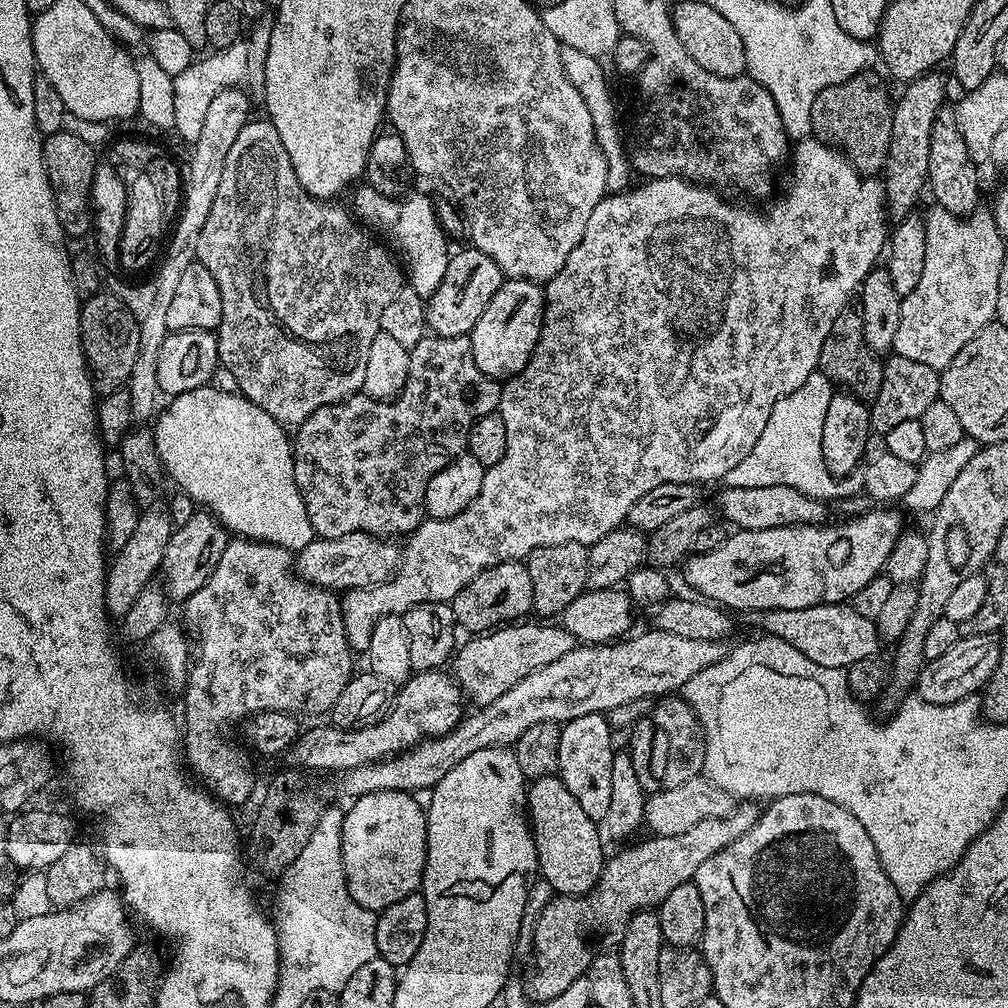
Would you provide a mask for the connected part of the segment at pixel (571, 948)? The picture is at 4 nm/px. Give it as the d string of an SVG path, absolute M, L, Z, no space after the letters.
M740 802L732 809L732 813L722 818L708 818L706 822L698 822L698 826L690 826L690 830L682 834L669 836L652 836L641 844L616 856L605 863L602 874L592 891L586 896L553 895L545 908L539 909L536 925L532 928L532 973L526 983L526 995L529 1000L549 1000L558 998L575 980L581 979L587 973L588 967L596 956L603 952L613 951L624 937L628 929L628 919L641 910L655 909L677 886L695 881L698 866L706 862L706 858L714 858L718 850L726 850L730 842L742 838L746 830L754 826L760 816L761 809L752 802Z

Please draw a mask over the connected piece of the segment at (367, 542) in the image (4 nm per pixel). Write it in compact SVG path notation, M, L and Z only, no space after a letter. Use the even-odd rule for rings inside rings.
M355 532L354 534L342 534L342 538L319 538L310 542L301 552L295 553L294 571L300 579L308 584L314 584L317 588L327 588L329 590L347 590L349 588L369 588L375 584L380 584L388 579L396 570L396 565L400 562L401 549L395 548L395 543L379 536L371 536L365 532Z

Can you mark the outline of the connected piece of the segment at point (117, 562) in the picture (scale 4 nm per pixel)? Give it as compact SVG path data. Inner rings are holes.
M141 511L138 526L130 533L130 538L122 550L118 550L110 560L104 577L104 602L109 617L124 616L134 606L134 598L146 590L146 586L153 583L154 577L160 571L160 563L166 554L166 542L172 537L174 525L168 517L167 511Z

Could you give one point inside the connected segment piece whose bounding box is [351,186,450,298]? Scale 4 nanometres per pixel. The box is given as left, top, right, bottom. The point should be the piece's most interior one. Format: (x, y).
(411, 223)

